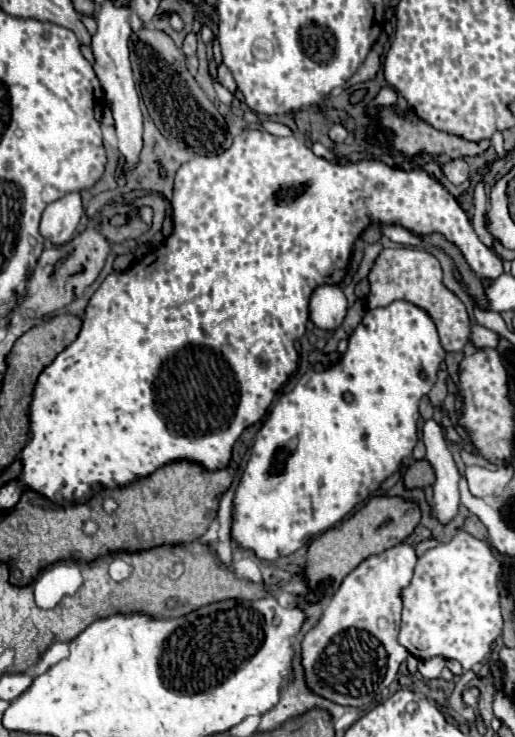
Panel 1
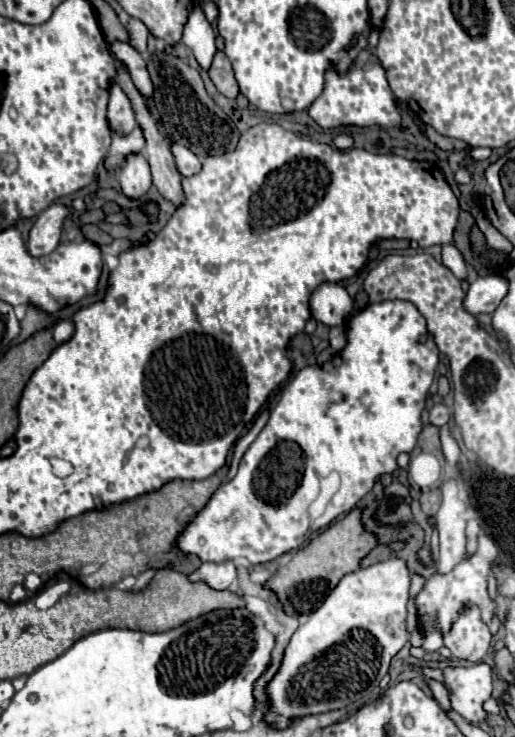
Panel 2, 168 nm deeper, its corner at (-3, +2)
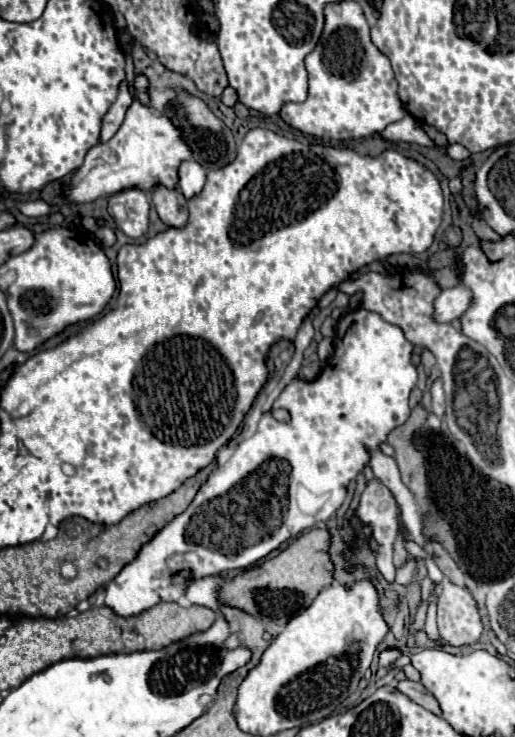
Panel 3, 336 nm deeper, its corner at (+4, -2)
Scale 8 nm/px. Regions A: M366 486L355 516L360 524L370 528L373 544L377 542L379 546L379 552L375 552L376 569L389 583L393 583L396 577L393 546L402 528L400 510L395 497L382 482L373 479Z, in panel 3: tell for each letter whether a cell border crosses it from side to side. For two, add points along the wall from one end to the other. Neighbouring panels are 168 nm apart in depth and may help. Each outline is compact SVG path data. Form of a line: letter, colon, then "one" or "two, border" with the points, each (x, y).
A: one

